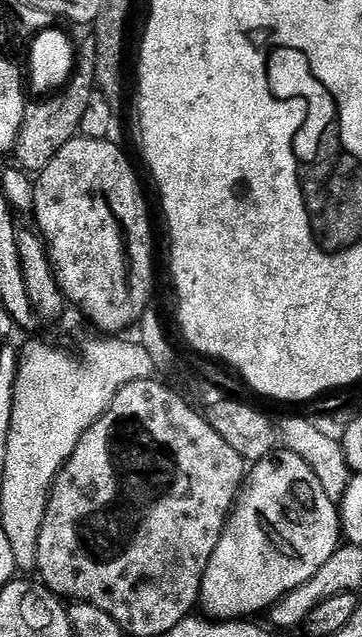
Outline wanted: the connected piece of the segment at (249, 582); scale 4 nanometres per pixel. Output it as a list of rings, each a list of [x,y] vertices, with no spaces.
[[[278,448],[259,460],[248,471],[243,489],[225,523],[225,535],[219,540],[201,585],[200,609],[213,620],[245,620],[248,614],[276,607],[277,601],[287,592],[299,588],[342,545],[343,531],[338,503],[323,492],[319,476],[299,456],[287,448]]]

